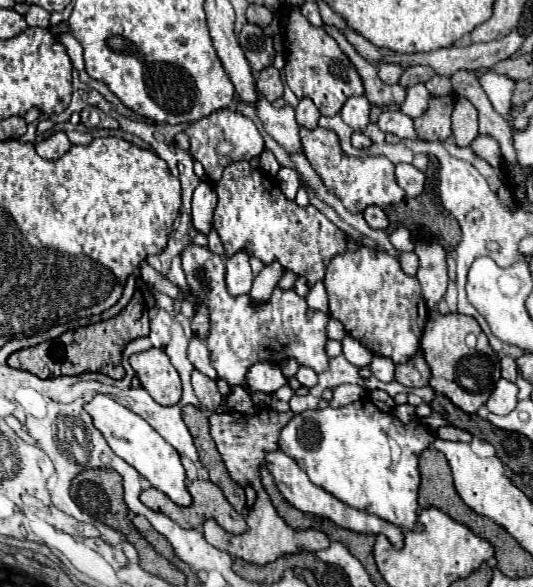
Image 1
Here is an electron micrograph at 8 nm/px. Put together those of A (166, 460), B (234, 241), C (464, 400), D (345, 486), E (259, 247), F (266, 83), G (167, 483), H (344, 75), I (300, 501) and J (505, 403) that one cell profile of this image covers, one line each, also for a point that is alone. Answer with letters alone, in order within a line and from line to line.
A G
B E
C
D
F
H
I
J

